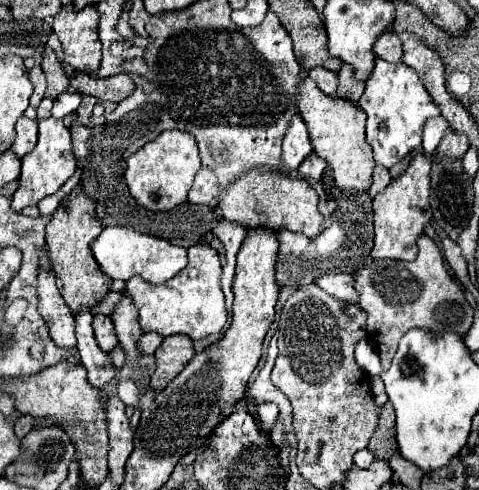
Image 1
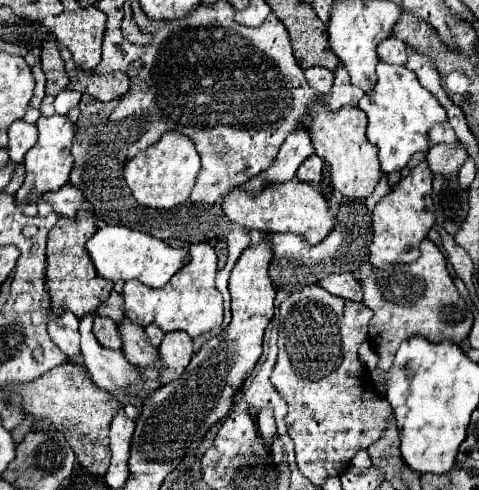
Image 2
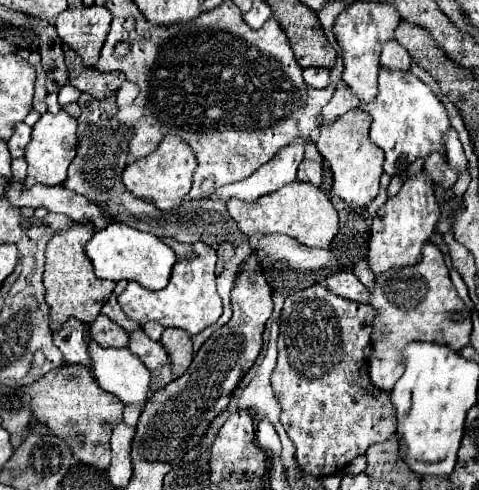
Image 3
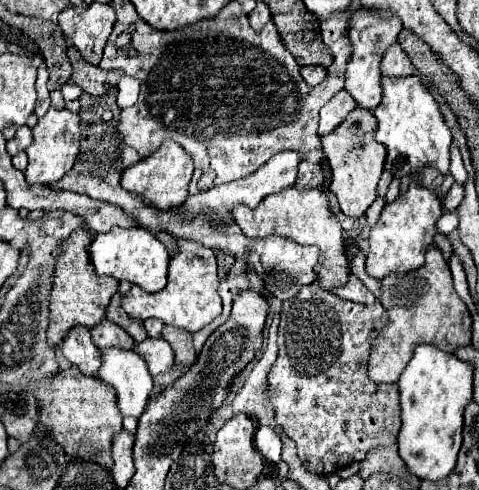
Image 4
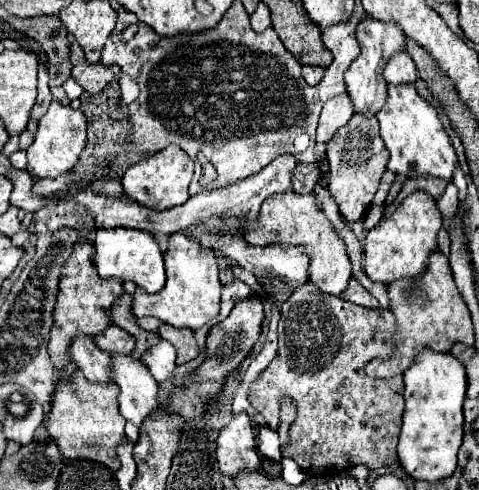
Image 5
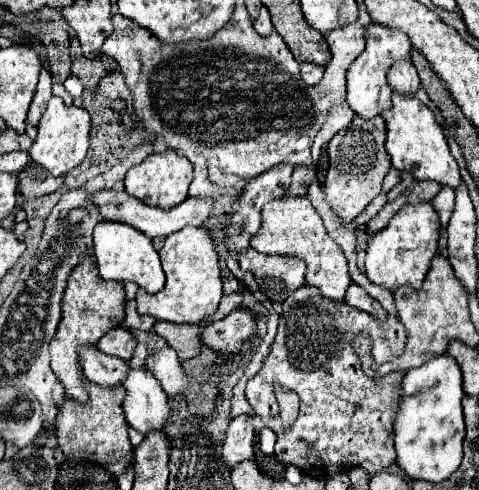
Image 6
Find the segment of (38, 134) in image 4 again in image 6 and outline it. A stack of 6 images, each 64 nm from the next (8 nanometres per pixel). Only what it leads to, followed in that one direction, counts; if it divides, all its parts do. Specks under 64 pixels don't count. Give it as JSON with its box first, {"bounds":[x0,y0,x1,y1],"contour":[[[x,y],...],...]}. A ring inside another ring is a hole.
{"bounds":[30,96,90,176],"contour":[[[52,96],[38,124],[38,138],[30,148],[30,158],[36,164],[44,166],[54,176],[64,176],[66,172],[82,164],[88,152],[88,146],[90,146],[90,114],[84,108],[66,106],[62,98]]]}

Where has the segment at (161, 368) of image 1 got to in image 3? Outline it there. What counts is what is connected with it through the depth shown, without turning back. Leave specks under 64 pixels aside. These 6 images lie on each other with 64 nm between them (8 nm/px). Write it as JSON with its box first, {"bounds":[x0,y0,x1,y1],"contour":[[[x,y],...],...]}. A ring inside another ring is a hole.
{"bounds":[160,328,194,378],"contour":[[[166,328],[160,340],[168,354],[170,354],[170,366],[172,366],[172,374],[178,378],[192,362],[194,358],[194,350],[192,350],[192,340],[190,334],[186,334],[180,328]]]}

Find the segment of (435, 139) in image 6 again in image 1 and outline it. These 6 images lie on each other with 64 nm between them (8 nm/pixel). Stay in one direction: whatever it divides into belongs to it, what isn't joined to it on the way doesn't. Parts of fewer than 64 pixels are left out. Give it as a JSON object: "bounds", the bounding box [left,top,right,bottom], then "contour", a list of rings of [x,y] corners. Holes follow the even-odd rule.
{"bounds":[358,58,440,168],"contour":[[[376,58],[374,72],[366,82],[366,90],[358,102],[366,112],[366,140],[374,148],[374,158],[380,166],[392,168],[404,160],[412,150],[422,146],[422,128],[430,118],[440,116],[440,108],[434,104],[432,96],[422,86],[418,74],[404,62],[392,64]]]}

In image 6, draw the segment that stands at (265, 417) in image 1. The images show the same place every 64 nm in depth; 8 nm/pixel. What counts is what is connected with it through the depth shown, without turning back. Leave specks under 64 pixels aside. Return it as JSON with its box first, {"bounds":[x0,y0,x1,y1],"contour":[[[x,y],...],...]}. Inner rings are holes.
{"bounds":[258,428,276,454],"contour":[[[262,428],[258,432],[258,444],[264,454],[274,454],[274,444],[276,444],[276,434],[270,428]]]}

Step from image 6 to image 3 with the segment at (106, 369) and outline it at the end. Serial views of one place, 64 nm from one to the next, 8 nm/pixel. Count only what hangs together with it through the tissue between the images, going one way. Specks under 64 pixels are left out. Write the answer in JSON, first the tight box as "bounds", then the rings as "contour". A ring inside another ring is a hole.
{"bounds":[54,320,92,368],"contour":[[[68,320],[68,324],[64,324],[64,328],[54,334],[54,344],[60,348],[66,364],[80,364],[90,368],[92,358],[84,324],[78,320]]]}

